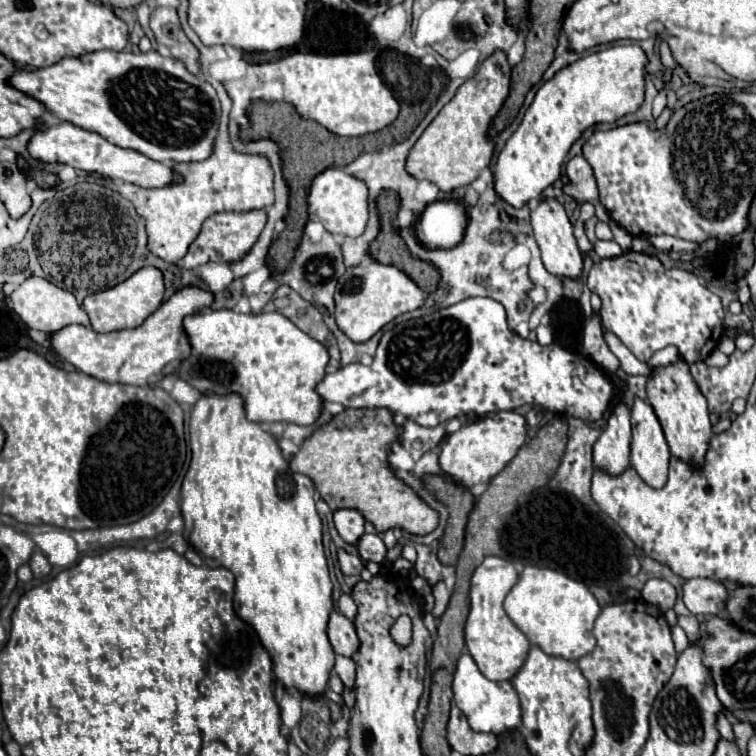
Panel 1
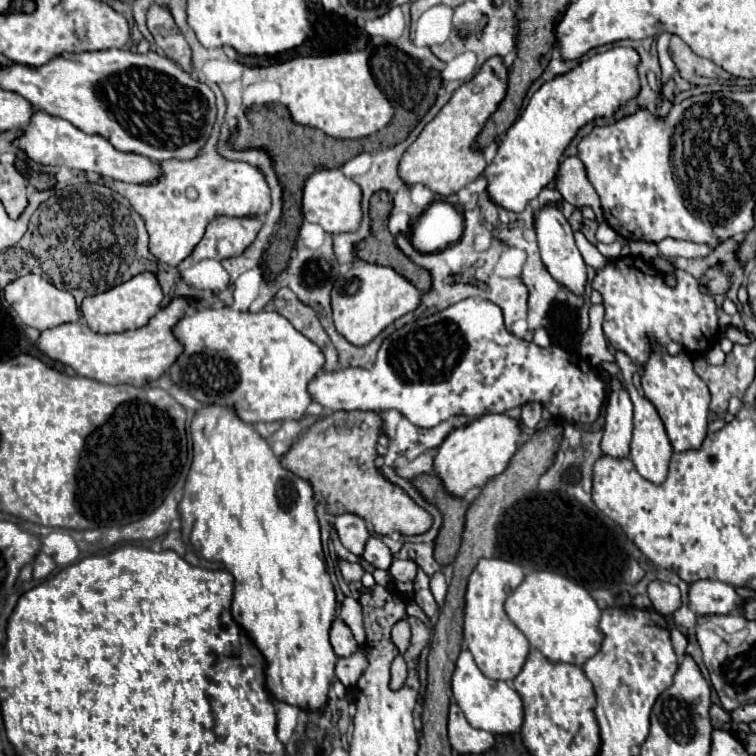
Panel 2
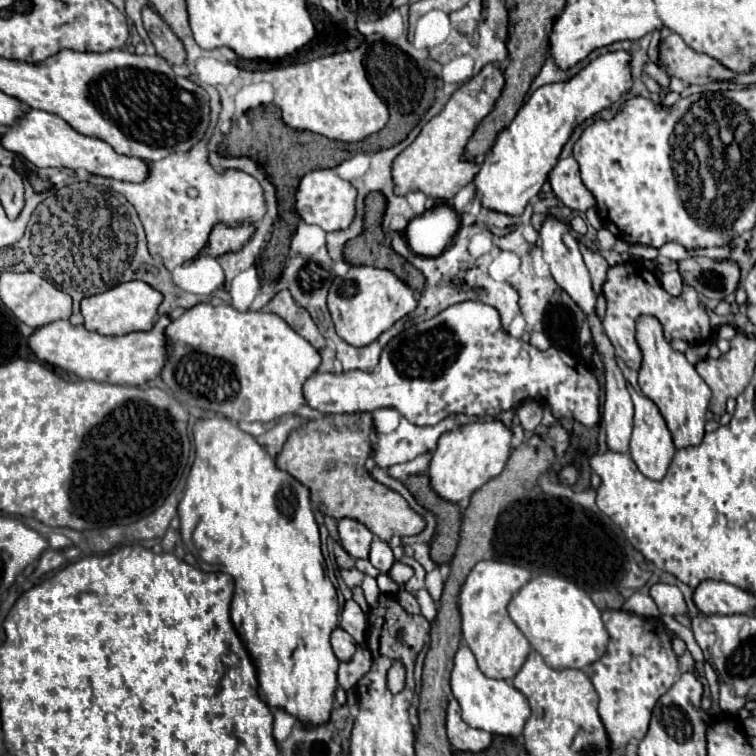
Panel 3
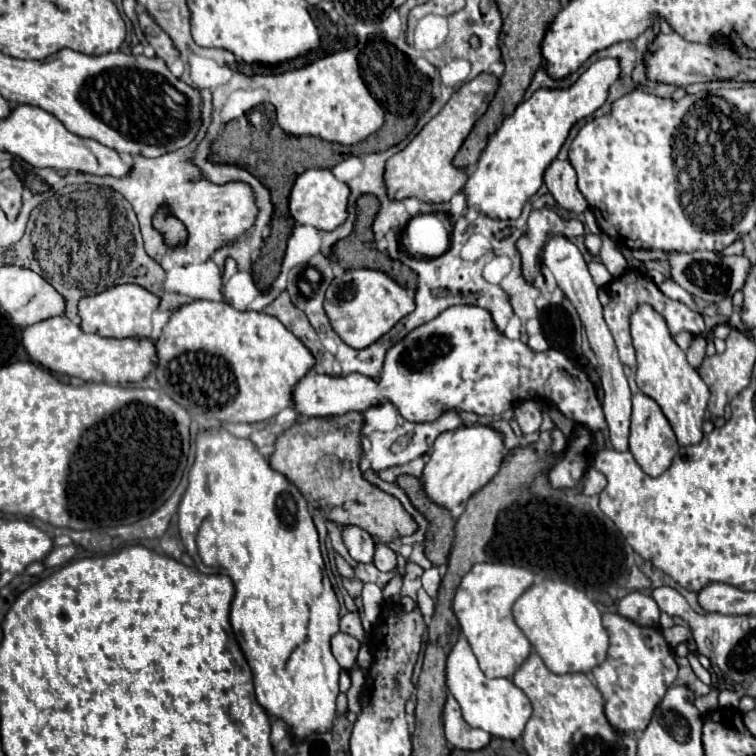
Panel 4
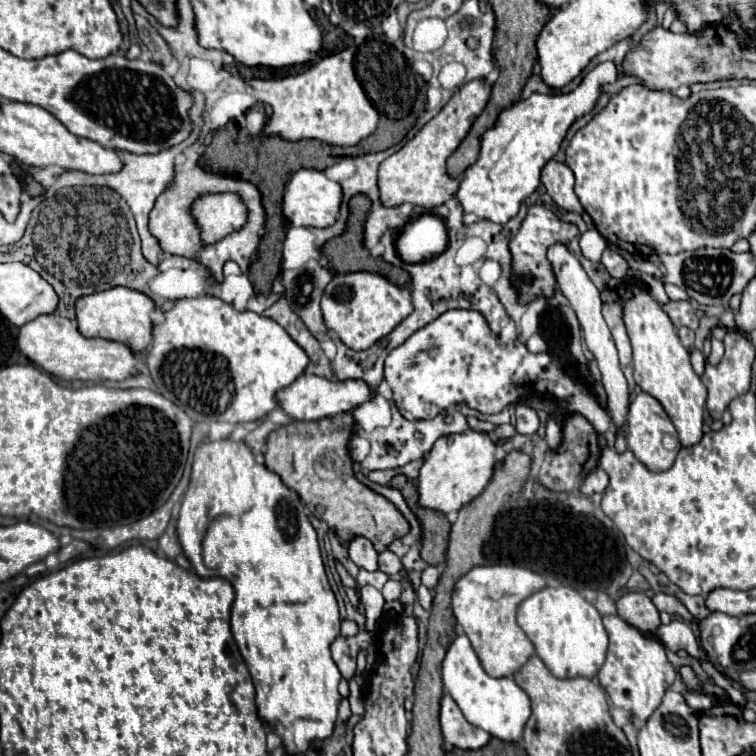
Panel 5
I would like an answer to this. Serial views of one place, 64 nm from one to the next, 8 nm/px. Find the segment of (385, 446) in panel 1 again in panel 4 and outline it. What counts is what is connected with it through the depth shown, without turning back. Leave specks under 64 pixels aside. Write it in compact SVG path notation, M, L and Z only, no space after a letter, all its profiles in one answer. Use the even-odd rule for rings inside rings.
M360 412L326 418L304 418L278 438L276 450L270 456L270 466L296 484L308 504L324 512L326 520L336 524L356 524L372 534L376 542L388 544L398 536L402 538L414 534L418 524L404 510L398 498L382 492L362 476L362 428L364 414Z

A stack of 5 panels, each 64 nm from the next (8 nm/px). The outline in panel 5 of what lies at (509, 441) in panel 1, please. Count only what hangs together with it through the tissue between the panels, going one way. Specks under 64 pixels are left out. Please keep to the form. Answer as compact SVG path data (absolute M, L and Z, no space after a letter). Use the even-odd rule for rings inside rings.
M466 430L462 434L442 436L424 458L418 476L418 494L424 508L440 510L444 514L460 510L464 504L474 500L490 482L496 466L496 440L486 432Z

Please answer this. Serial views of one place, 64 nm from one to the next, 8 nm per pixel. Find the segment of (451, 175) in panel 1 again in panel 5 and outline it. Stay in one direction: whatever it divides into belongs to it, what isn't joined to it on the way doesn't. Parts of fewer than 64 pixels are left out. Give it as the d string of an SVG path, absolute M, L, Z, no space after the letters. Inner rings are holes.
M482 78L466 82L412 140L408 140L398 152L380 164L378 188L384 206L400 206L404 202L412 202L416 206L434 208L448 202L456 194L460 180L448 176L446 160L460 146L460 140L464 140L468 134L476 116L480 116L480 112L486 108L490 92L492 86Z

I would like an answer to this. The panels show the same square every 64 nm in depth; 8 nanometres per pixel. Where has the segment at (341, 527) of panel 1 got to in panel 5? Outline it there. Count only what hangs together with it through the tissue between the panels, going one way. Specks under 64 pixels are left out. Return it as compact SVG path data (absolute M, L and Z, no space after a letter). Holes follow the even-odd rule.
M356 536L354 540L350 540L348 552L350 552L350 558L356 566L366 568L366 570L376 570L378 568L378 552L374 550L374 546L368 538Z

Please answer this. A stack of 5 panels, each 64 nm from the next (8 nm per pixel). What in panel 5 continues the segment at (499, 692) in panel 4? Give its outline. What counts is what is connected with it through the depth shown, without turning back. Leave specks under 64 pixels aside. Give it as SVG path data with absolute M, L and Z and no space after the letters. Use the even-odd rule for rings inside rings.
M466 634L456 636L452 646L448 648L442 664L442 680L444 680L444 690L456 700L464 718L472 726L484 728L492 736L506 742L516 742L522 738L524 724L530 718L528 694L512 678L490 678L478 664L478 656L472 650Z

